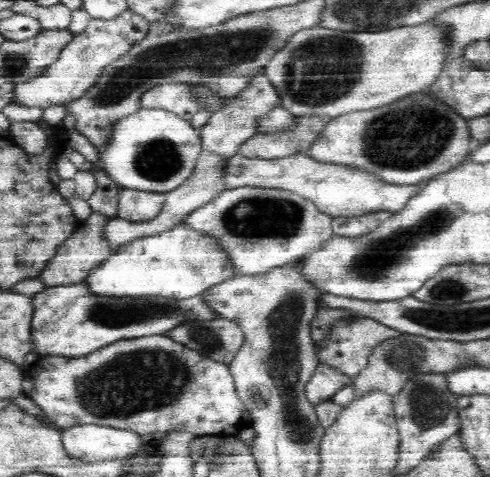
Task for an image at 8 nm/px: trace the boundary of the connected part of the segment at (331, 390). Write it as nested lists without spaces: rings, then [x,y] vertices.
[[[319,362],[305,394],[308,402],[315,405],[320,401],[331,400],[345,386],[355,386],[355,378],[346,377],[340,371]]]

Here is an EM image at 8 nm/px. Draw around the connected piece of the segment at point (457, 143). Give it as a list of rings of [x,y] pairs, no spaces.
[[[432,93],[409,94],[388,106],[354,111],[330,119],[309,146],[310,157],[323,163],[348,165],[390,184],[423,184],[464,162],[470,151],[467,119],[448,110]]]

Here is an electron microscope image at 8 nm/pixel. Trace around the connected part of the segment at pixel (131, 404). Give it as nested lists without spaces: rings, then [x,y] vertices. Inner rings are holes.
[[[165,334],[116,341],[86,356],[54,354],[38,358],[25,370],[23,395],[31,398],[59,430],[81,424],[96,424],[134,430],[140,435],[156,430],[170,433],[172,429],[182,429],[200,437],[215,435],[237,438],[242,430],[254,425],[236,391],[229,365],[204,358]]]

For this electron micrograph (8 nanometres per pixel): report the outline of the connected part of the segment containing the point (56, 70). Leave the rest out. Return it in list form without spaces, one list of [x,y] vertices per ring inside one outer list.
[[[129,9],[121,11],[116,18],[92,19],[86,30],[75,35],[72,42],[64,46],[58,60],[44,69],[42,74],[15,84],[11,102],[22,106],[41,106],[45,109],[54,104],[63,105],[68,101],[79,100],[102,77],[101,72],[105,66],[118,61],[145,40],[151,24],[150,20]]]

